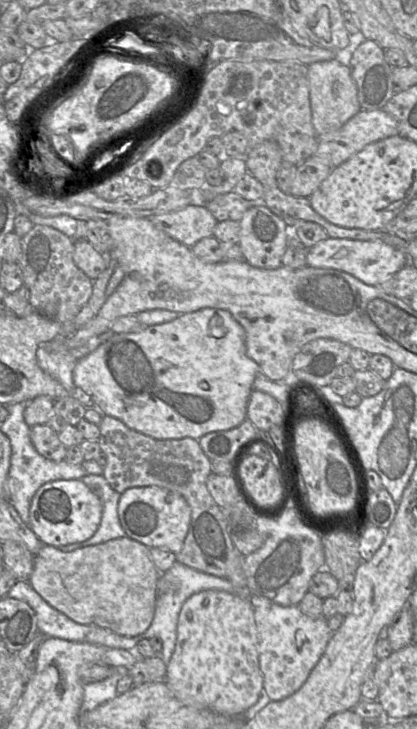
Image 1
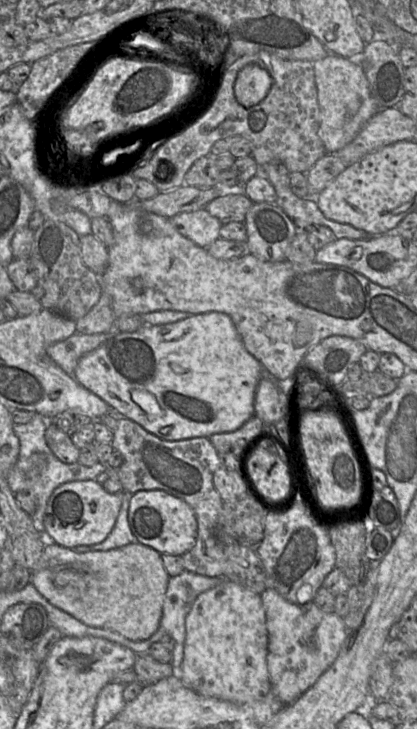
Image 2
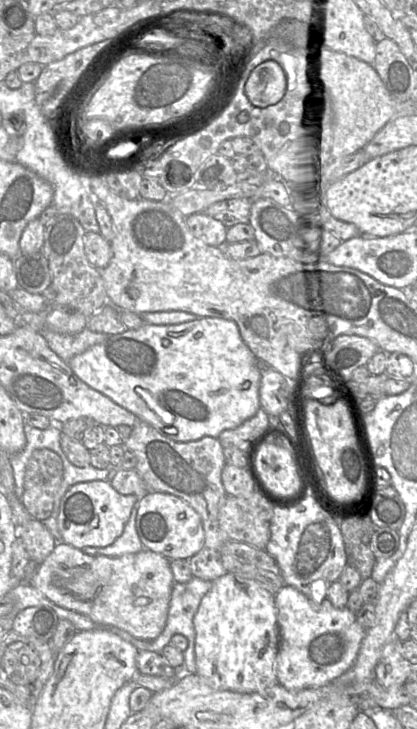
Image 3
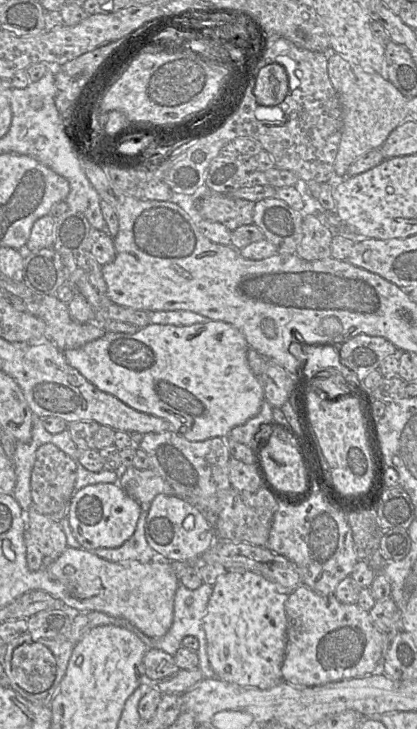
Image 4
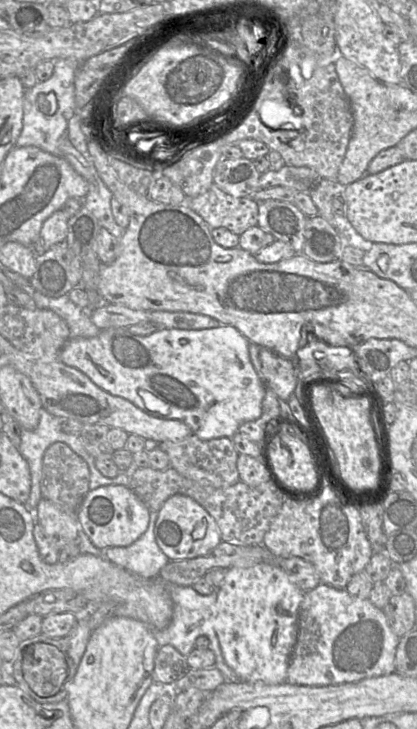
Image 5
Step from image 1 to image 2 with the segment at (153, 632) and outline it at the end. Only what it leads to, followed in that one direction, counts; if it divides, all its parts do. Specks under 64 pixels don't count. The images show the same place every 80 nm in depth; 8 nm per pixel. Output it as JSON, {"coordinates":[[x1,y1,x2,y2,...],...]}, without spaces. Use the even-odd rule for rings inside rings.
{"coordinates":[[184,570,180,575,170,577,168,580,167,590,164,597,163,607,162,607,162,616,160,620,160,625,158,630,149,638,146,640,146,646,144,647,144,653,138,653,138,654,147,654,150,647,159,642,160,639,164,636,169,636,174,640,174,649,173,649,173,655,172,655,172,661,170,663,171,668,173,669,174,676,180,678,181,677,181,665,183,660,183,650,184,650,184,644,186,639,186,627,185,627,185,620,189,613,189,611,192,608,192,605,196,598,202,594,203,592,210,590,217,585,219,585,224,578,218,578,218,577,207,577,198,575,192,572,189,572,187,570]]}

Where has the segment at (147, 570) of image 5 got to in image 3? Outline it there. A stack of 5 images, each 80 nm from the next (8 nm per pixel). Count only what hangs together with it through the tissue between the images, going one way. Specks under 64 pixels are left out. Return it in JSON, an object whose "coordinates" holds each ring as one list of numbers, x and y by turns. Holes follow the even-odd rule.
{"coordinates":[[137,505,132,510,123,533,109,546,106,547,84,547,81,550,89,555,101,555,107,557,120,557,125,554,135,554,145,549,141,543,135,528]]}

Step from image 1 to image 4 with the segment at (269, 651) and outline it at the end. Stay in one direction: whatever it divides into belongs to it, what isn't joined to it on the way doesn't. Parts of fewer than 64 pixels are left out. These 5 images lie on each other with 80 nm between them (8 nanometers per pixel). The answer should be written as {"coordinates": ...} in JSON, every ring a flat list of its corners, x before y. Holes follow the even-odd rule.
{"coordinates":[[299,585,285,602,287,645,281,667,283,680,297,687,381,674,381,662,389,637,372,622,369,612,357,604,344,604,334,594,322,595]]}

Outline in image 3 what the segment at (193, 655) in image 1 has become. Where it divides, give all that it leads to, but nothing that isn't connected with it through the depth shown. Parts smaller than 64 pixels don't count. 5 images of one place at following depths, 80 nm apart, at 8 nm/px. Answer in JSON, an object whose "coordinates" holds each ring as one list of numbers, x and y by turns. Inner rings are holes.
{"coordinates":[[226,573,217,578,202,598,193,618,195,628,194,655,196,674,211,682,216,689,239,693,264,692,278,683,276,657,280,644,279,625,274,594,258,582]]}

